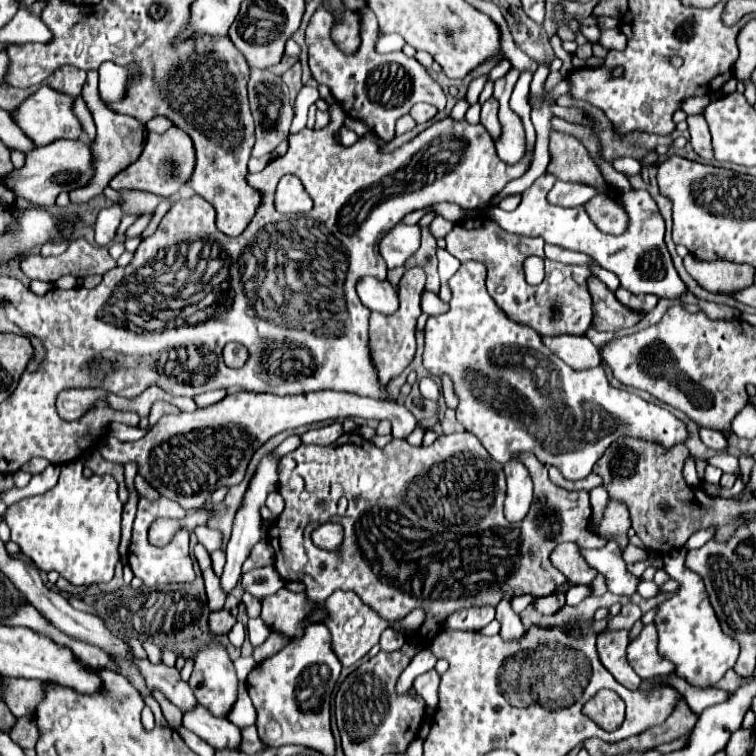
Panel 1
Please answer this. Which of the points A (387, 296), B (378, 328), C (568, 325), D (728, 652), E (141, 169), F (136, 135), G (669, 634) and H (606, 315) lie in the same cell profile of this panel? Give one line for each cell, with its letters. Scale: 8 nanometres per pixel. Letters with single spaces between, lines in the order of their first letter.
A
B
C
D G
E
F
H

